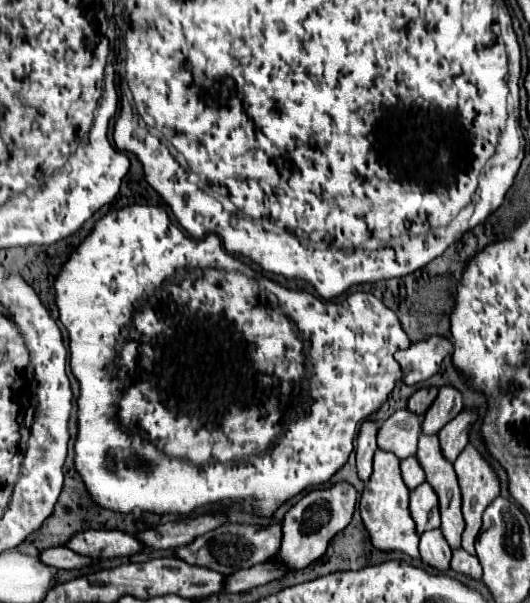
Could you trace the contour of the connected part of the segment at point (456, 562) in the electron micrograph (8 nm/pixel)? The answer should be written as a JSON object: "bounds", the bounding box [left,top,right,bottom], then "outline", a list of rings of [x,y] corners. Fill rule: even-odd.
{"bounds":[450,548,482,578],"outline":[[[456,548],[452,550],[452,562],[450,568],[460,572],[460,574],[468,574],[472,578],[480,578],[482,576],[482,566],[478,562],[476,556],[470,556],[464,548]]]}

